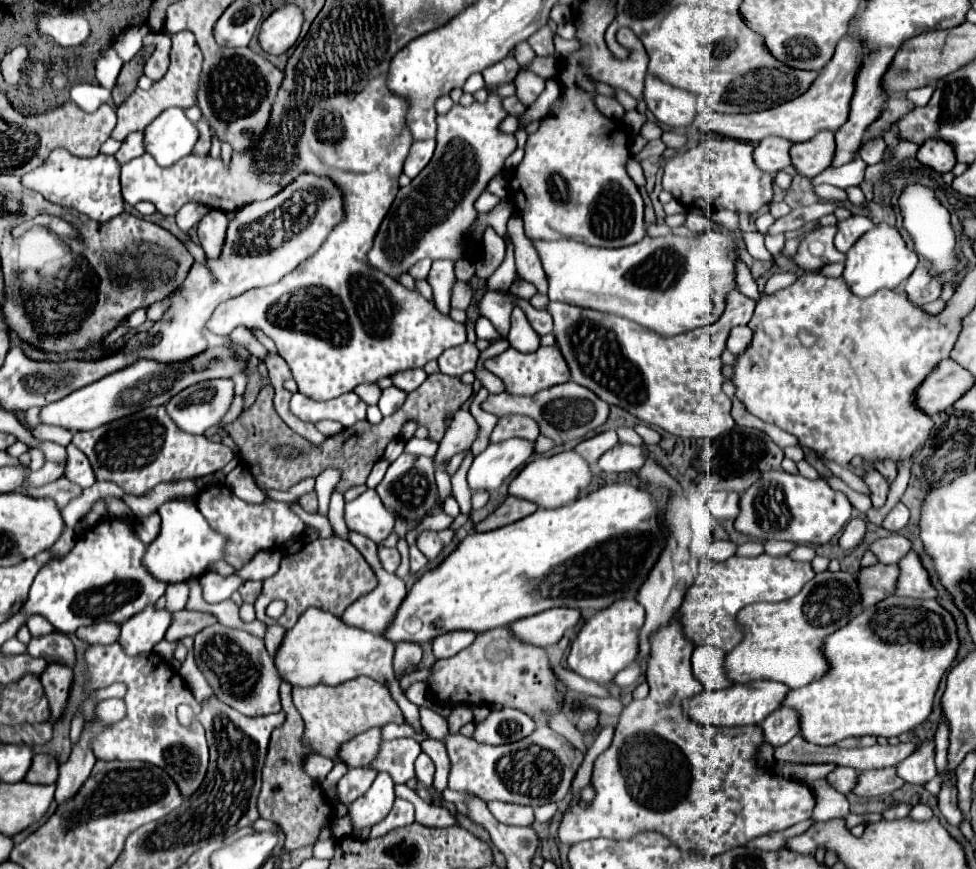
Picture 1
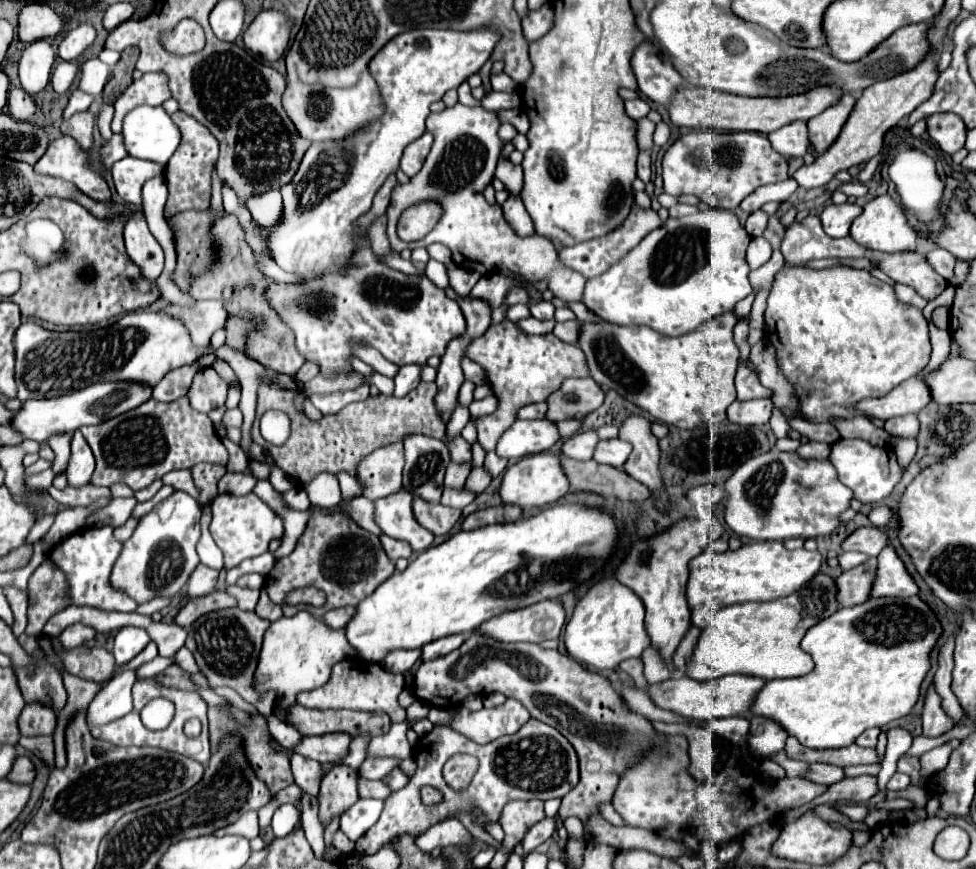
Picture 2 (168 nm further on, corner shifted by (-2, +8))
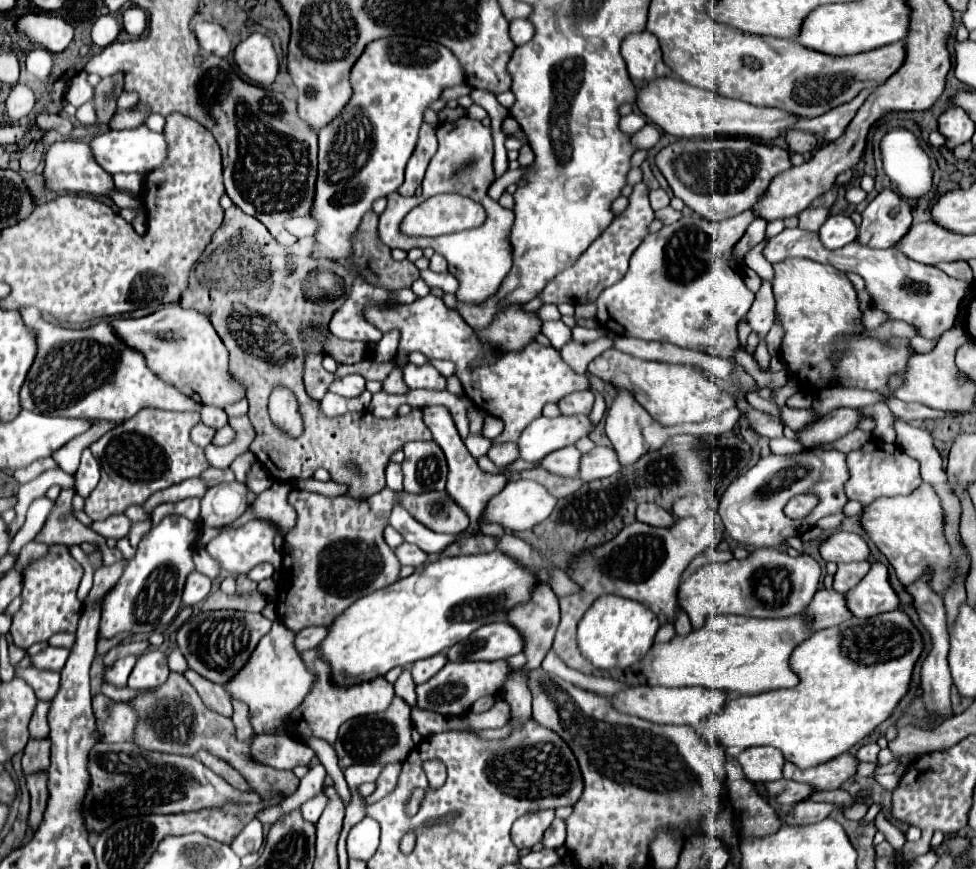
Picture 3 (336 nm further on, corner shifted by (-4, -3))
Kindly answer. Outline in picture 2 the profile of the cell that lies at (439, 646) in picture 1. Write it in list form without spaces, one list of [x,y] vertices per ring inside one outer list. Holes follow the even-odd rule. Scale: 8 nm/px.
[[[459,633],[459,635],[451,635],[451,637],[441,637],[439,641],[431,641],[427,645],[423,645],[421,649],[421,657],[423,661],[429,661],[429,659],[435,659],[435,657],[441,657],[441,655],[447,655],[455,649],[459,649],[463,645],[467,635]]]

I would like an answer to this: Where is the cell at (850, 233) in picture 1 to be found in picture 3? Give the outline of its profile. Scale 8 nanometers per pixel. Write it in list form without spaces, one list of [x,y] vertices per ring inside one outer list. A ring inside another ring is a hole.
[[[829,216],[827,222],[819,228],[819,238],[829,250],[843,248],[857,238],[857,226],[849,216]]]

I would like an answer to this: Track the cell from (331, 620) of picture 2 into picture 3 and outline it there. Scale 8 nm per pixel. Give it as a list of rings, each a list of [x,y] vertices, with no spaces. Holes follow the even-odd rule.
[[[323,626],[303,628],[301,632],[295,634],[295,648],[297,648],[297,650],[311,650],[311,648],[315,648],[325,636],[327,636],[327,628],[323,628]]]

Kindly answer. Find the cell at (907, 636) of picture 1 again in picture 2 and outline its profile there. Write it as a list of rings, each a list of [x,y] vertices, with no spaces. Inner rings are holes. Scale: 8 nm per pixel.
[[[871,597],[861,605],[843,607],[835,615],[811,627],[801,647],[811,653],[815,669],[797,679],[773,679],[757,693],[751,715],[763,715],[777,721],[789,735],[811,749],[839,749],[855,741],[869,727],[885,727],[889,721],[911,713],[919,701],[921,683],[931,669],[931,651],[937,645],[943,627],[933,609],[915,597]]]

